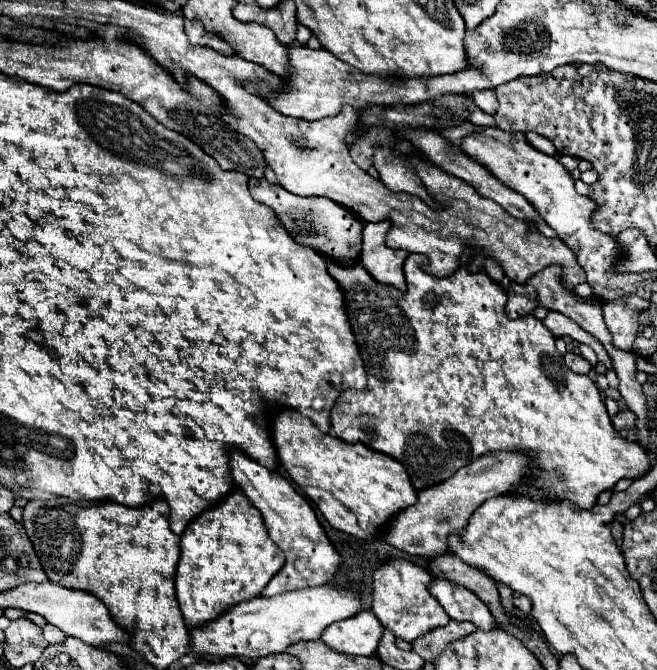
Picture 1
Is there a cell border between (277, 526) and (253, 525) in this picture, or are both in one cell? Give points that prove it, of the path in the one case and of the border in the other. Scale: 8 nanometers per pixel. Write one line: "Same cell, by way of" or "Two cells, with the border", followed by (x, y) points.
Two cells, with the border (237, 487), (261, 512), (265, 527), (269, 532), (269, 537), (286, 555), (285, 565), (269, 581), (269, 584), (261, 591), (260, 596)

